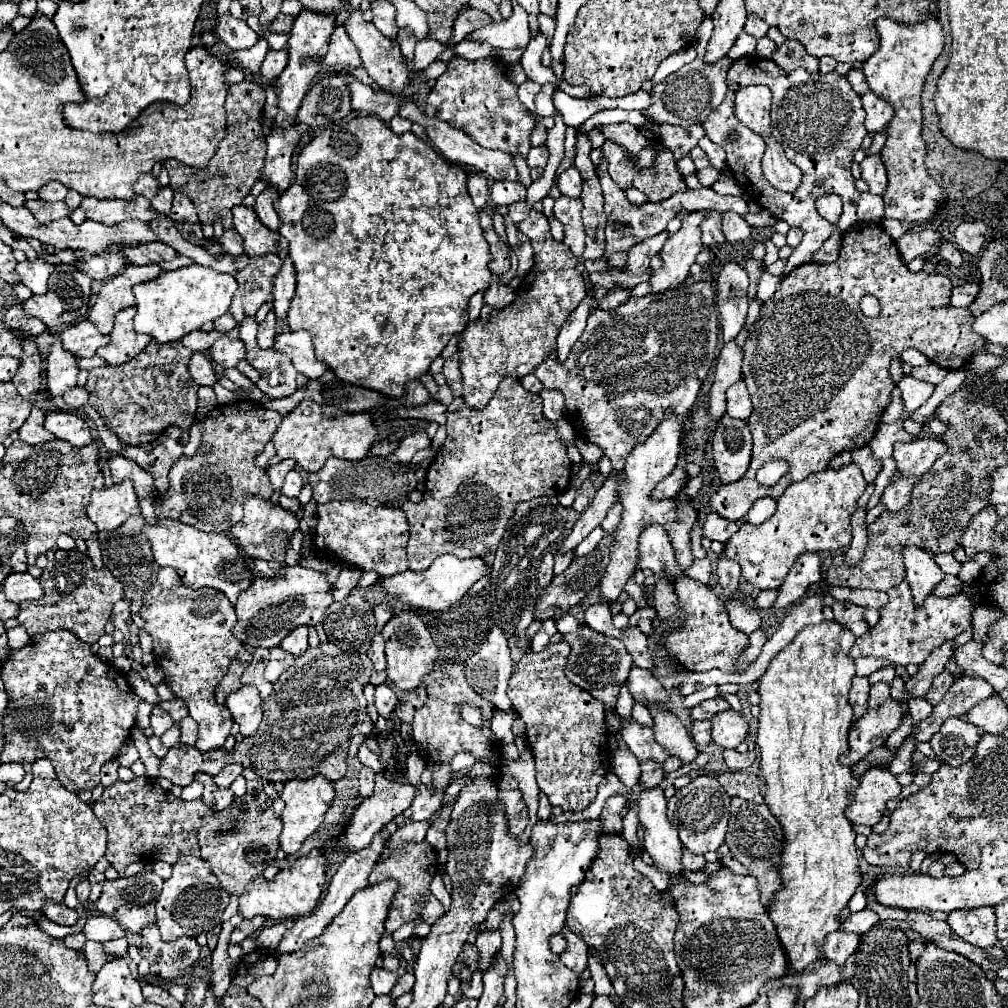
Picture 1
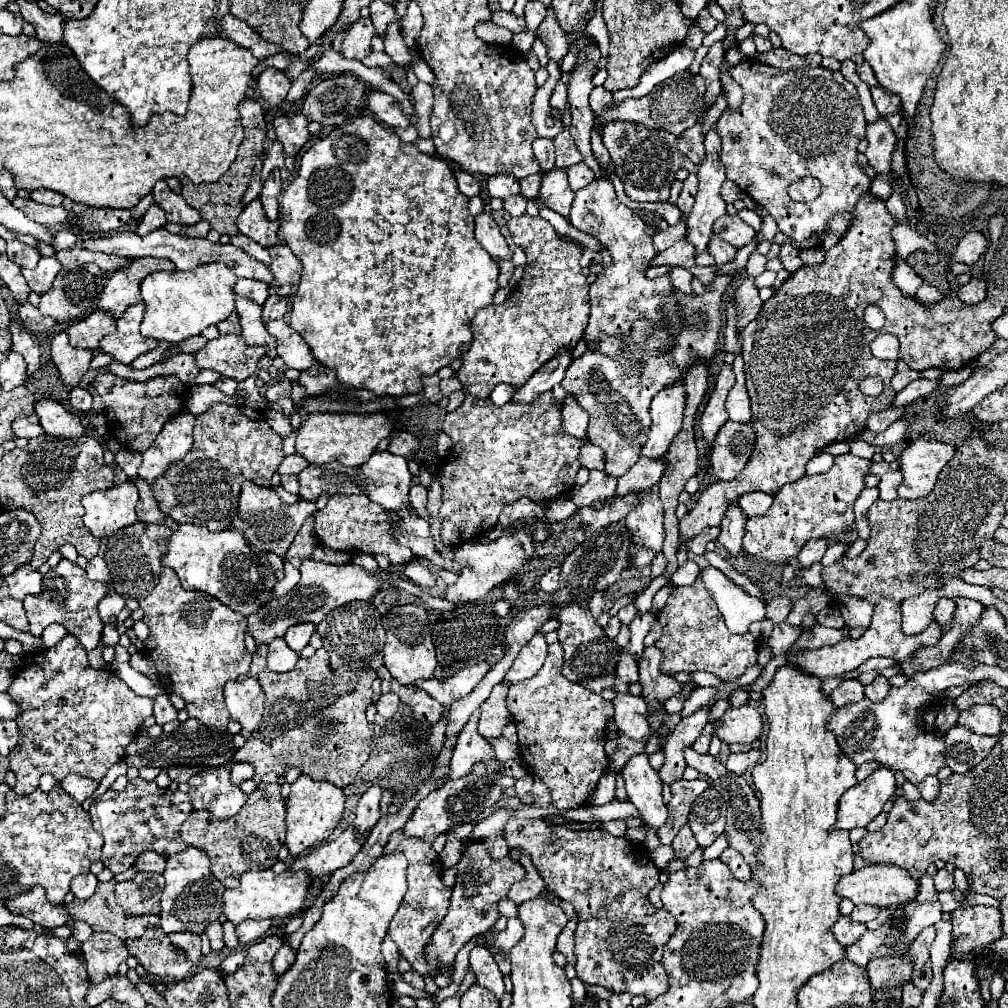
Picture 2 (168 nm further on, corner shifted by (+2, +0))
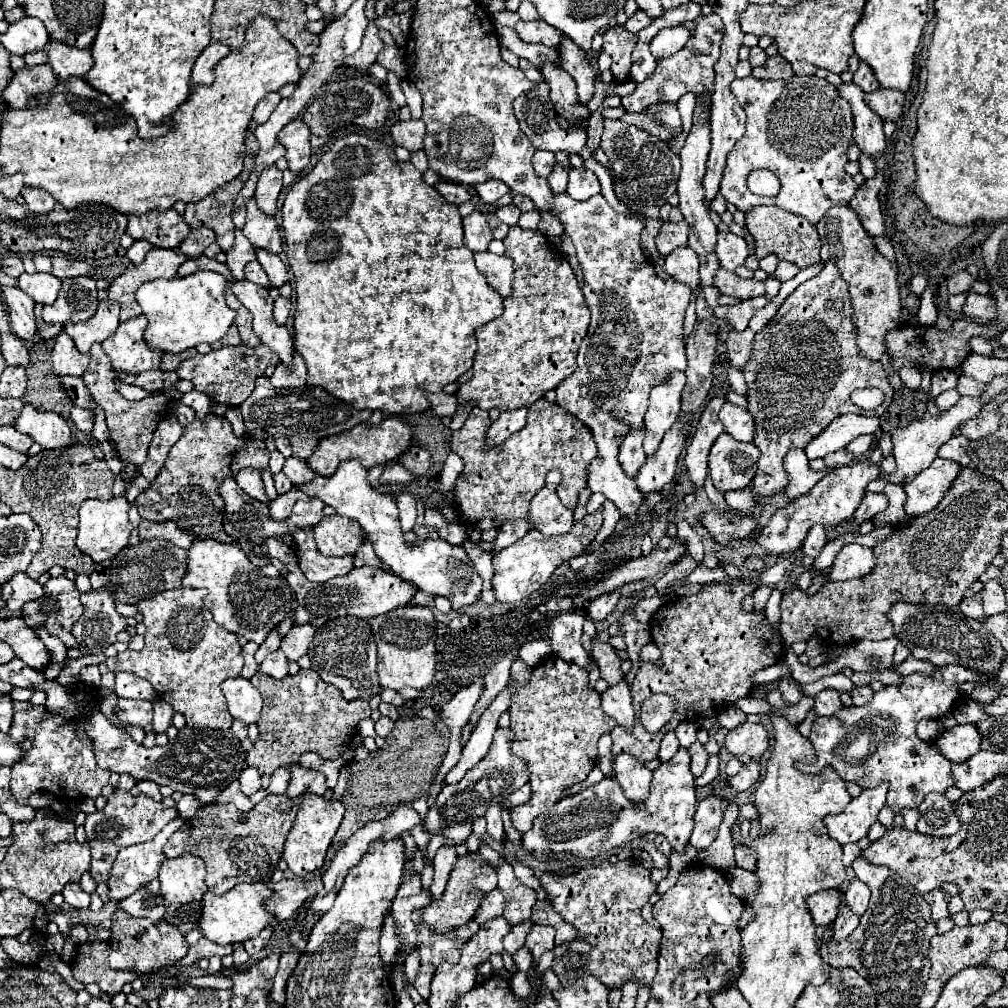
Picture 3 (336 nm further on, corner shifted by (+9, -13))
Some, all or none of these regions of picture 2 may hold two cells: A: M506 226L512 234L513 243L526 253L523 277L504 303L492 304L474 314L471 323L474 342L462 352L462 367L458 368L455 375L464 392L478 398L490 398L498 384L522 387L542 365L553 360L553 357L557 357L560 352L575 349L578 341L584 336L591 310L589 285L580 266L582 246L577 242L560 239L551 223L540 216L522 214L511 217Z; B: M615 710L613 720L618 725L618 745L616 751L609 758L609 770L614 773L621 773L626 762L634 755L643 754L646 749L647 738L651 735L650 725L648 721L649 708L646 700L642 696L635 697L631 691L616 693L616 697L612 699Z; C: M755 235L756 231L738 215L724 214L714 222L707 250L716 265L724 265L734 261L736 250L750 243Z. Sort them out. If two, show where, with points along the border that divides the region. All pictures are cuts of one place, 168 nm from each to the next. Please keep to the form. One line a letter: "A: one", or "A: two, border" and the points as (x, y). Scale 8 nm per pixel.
A: one
B: two, border (619, 732), (623, 732), (634, 739), (646, 738)
C: two, border (713, 234), (715, 233), (736, 249)

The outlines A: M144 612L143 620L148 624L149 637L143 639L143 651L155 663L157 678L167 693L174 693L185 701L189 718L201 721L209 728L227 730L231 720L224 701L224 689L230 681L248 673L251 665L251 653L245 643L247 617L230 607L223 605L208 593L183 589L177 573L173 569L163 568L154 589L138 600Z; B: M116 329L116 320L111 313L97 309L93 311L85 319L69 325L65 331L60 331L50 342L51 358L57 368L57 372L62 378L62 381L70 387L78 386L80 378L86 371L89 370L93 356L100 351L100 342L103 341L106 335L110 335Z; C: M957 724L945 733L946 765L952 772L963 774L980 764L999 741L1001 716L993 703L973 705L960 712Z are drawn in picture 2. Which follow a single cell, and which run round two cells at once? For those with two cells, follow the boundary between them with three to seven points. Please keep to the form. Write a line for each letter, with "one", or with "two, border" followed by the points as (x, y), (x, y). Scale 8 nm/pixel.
A: one
B: two, border (65, 330), (71, 344), (89, 348), (94, 353)
C: two, border (956, 724), (968, 728), (977, 734), (998, 735)

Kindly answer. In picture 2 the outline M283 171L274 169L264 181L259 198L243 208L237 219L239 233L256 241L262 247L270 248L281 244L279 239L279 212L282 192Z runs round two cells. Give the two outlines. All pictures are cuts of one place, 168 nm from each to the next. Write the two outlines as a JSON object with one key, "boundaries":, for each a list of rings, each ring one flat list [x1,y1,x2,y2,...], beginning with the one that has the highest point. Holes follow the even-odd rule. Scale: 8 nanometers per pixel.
{"boundaries":[[[274,169,274,171,268,175,266,181,264,181,259,195,266,216,270,218,271,221,277,221,279,212,281,211,282,177,283,171]],[[256,198,243,208,242,214,237,219,239,233,256,241,262,247,270,248,272,245,281,244,279,239,279,222,267,218,262,202]]]}

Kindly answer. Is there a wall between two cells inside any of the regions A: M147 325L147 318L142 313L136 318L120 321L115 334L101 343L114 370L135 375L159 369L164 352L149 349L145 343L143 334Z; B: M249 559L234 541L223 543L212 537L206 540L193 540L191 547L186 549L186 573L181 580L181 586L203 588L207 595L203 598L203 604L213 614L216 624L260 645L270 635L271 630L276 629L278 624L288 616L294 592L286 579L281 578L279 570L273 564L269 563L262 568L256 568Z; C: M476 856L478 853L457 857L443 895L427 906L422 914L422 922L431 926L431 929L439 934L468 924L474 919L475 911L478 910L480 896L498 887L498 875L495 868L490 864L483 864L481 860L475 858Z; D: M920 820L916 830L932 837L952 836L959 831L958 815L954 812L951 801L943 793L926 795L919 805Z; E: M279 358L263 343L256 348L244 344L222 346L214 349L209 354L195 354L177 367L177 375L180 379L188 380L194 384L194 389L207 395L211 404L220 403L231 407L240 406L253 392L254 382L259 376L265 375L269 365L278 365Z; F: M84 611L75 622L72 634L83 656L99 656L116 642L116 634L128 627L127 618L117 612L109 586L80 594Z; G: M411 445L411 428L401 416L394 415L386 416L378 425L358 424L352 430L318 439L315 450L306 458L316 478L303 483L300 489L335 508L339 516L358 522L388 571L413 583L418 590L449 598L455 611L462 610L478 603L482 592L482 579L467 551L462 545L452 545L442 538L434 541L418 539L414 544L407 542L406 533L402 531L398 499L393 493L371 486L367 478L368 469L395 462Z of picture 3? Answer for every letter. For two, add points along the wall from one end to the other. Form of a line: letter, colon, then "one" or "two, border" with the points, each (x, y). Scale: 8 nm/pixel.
A: one
B: one
C: one
D: one
E: one
F: one
G: two, border (367, 469), (357, 459), (352, 458), (344, 459), (331, 475), (316, 475)

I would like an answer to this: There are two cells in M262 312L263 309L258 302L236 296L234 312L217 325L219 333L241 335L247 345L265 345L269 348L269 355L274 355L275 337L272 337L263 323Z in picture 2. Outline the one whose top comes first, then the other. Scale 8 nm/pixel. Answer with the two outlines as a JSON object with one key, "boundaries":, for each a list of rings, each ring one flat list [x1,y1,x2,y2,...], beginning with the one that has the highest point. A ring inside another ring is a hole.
{"boundaries":[[[236,296,235,310,241,323,241,337,244,338,246,344,265,345,269,348,269,355,274,355,275,337,272,337,263,323,261,305,247,297]],[[234,310,234,312,232,312,232,314,230,314,230,316,225,319,225,321,221,321,220,323,218,323,217,326,221,335,241,335,241,323,236,310]]]}

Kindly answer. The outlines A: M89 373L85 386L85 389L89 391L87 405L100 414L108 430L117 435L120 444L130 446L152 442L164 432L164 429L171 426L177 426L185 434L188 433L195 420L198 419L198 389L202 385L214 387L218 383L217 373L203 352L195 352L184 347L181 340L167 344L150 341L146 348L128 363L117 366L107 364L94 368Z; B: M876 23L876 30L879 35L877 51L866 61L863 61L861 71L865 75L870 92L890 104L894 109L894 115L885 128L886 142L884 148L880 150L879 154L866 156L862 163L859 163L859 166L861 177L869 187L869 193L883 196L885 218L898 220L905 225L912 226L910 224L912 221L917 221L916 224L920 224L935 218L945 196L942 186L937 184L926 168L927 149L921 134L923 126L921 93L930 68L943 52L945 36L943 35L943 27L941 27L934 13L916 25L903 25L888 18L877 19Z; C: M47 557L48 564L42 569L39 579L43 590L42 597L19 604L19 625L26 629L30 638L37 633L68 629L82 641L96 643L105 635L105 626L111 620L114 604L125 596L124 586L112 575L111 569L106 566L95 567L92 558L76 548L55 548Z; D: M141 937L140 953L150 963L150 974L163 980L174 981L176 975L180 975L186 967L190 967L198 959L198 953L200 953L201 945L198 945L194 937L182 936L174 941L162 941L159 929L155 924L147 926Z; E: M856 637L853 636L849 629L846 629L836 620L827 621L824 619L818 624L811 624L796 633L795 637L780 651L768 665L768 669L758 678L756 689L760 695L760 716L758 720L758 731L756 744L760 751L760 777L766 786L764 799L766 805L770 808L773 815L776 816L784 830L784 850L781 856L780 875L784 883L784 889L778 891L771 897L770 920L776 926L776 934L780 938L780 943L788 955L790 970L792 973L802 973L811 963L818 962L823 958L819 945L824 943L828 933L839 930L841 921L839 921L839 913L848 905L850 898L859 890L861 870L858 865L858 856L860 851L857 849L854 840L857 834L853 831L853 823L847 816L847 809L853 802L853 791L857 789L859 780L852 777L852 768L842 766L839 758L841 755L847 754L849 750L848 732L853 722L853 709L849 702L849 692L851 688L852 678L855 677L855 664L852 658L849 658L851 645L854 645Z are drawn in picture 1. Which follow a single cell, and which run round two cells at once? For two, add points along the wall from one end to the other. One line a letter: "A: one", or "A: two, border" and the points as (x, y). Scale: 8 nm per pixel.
A: two, border (195, 352), (189, 359), (187, 368), (189, 374), (200, 385)
B: two, border (879, 153), (886, 173), (886, 187), (883, 196)
C: one
D: one
E: one

